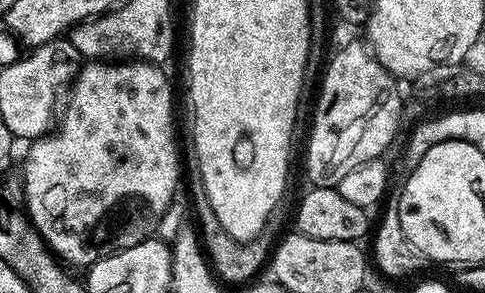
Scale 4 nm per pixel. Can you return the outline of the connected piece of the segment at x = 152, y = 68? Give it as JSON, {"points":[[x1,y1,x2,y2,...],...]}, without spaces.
{"points":[[124,59,119,63,109,63,107,60,89,60,87,63,81,64,80,73,67,90,68,106,65,109,63,106,58,117,58,124,27,146,28,154,24,157,25,206,23,205,23,208,37,233,48,244,48,248,56,254,61,262,67,263,69,266,88,266,88,248,83,243,84,229,88,228,88,225,84,225,84,221,96,221,96,217,100,217,100,213,104,213,104,205,112,205,112,201,116,201,116,197,120,197,120,193,144,193,144,185,152,185,152,205,156,205,156,209,160,209,162,212,166,212,177,200,176,188,179,185,181,188,182,185,182,157,180,161,180,153,176,150,176,125,172,122,172,85,168,82,167,75,160,69,163,68,159,64,135,59]]}

